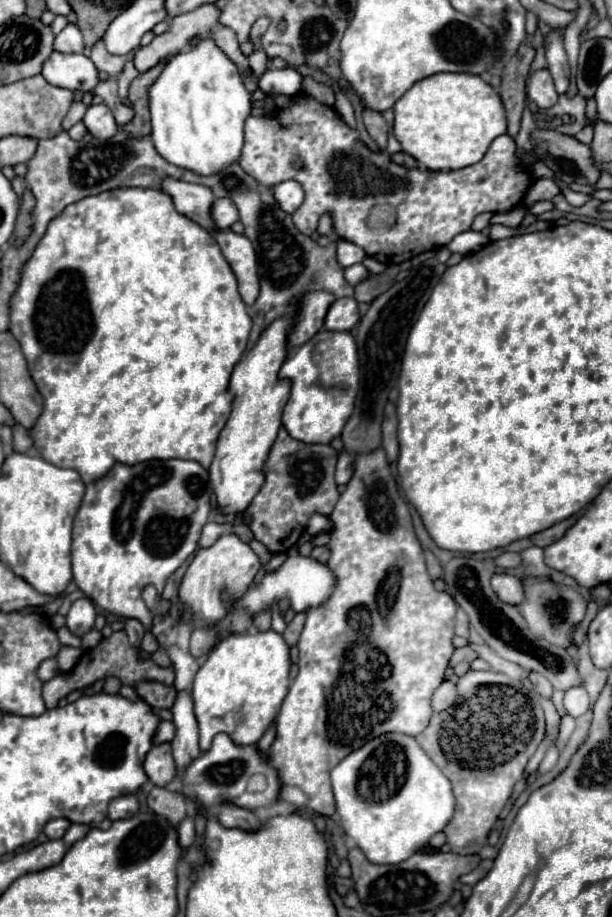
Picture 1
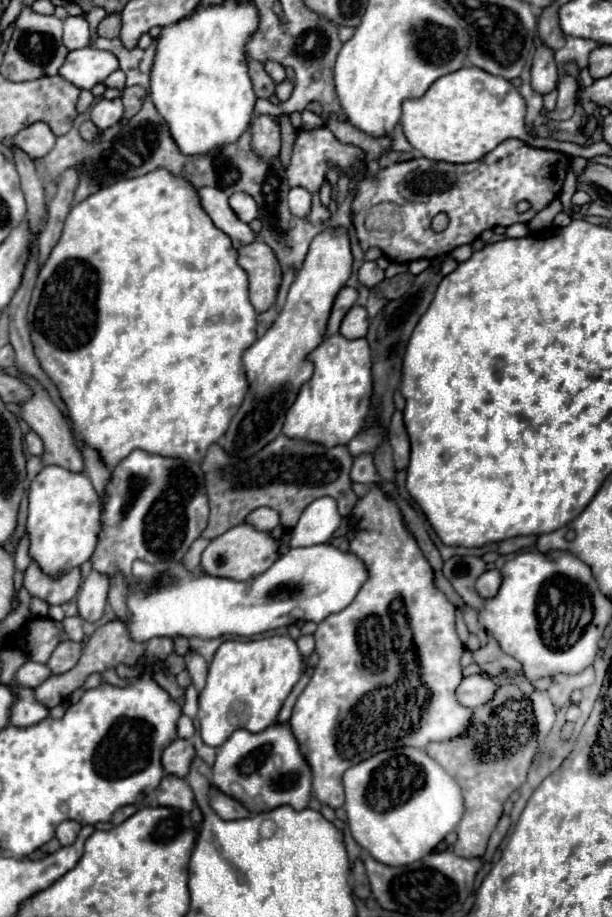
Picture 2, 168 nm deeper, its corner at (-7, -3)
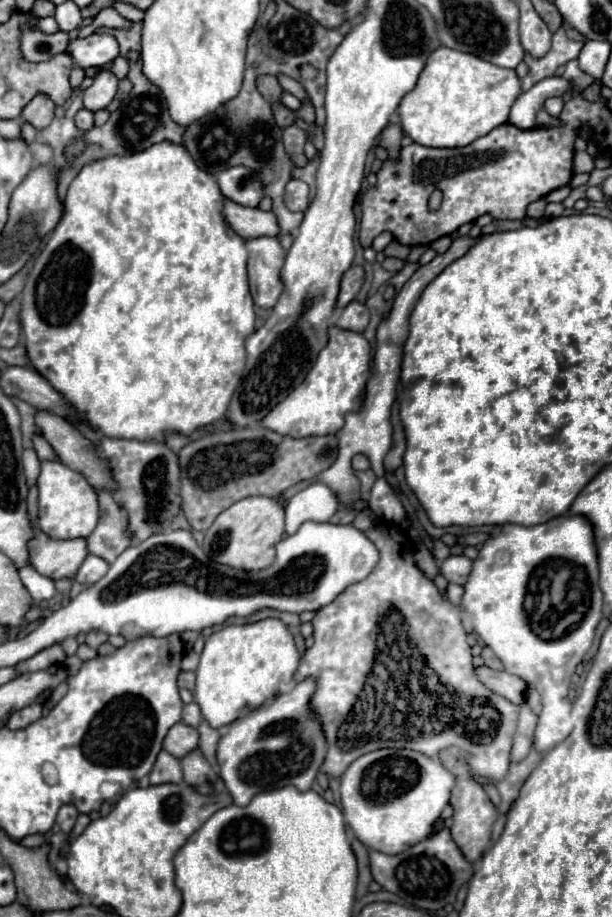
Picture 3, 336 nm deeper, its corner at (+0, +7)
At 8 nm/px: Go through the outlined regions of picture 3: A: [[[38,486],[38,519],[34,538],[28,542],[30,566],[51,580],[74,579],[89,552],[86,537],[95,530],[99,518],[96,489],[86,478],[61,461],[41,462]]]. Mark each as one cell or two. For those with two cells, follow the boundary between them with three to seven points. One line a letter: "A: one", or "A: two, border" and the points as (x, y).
A: two, border (36, 528), (39, 528), (55, 539), (85, 537)

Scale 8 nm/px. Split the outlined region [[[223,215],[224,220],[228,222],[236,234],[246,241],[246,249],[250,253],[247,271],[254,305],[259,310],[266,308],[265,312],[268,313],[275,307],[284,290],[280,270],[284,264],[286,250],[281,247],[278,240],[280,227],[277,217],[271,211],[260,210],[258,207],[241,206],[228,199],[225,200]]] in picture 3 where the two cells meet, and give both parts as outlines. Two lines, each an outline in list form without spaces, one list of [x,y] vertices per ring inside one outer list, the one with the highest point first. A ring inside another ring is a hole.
[[[226,199],[223,215],[229,226],[245,241],[280,235],[277,217],[271,211],[260,210],[258,207],[241,206]]]
[[[260,237],[246,240],[246,249],[248,249],[248,253],[250,253],[247,271],[254,305],[256,305],[259,310],[266,308],[265,312],[268,313],[275,307],[284,290],[280,270],[284,264],[286,250],[281,247],[278,237]]]

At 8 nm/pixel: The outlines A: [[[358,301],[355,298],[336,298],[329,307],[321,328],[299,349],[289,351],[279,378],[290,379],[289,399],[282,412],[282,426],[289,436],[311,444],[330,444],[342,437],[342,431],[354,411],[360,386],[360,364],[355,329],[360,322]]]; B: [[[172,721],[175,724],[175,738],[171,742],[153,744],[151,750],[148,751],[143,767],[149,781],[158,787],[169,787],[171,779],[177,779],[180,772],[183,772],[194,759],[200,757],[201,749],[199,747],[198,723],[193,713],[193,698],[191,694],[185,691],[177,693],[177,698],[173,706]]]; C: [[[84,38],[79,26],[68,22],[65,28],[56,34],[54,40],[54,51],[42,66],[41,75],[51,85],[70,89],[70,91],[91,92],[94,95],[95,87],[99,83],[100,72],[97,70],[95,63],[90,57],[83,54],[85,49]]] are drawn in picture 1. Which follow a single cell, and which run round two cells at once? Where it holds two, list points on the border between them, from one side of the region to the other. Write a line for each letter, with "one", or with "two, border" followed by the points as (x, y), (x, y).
A: two, border (324, 328), (338, 330), (352, 332)
B: two, border (171, 742), (173, 760), (179, 772)
C: two, border (54, 50), (68, 52), (82, 52)

